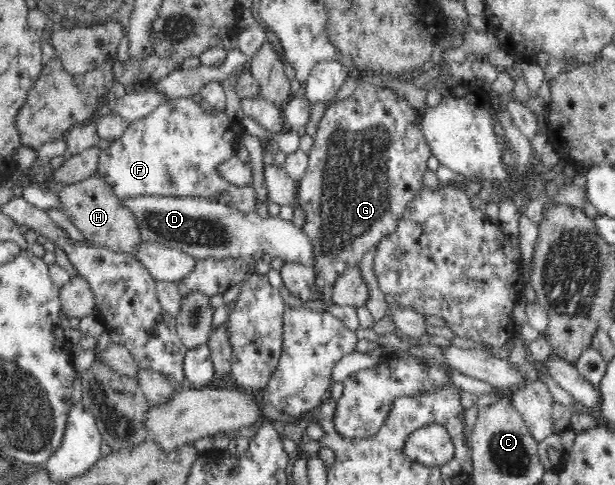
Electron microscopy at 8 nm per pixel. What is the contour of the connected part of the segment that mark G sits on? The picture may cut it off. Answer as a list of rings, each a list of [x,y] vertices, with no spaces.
[[[363,75],[356,80],[358,85],[348,99],[325,109],[310,149],[306,173],[299,181],[299,205],[306,214],[303,233],[313,245],[314,283],[319,289],[334,283],[382,239],[392,236],[402,213],[423,184],[426,161],[431,155],[421,127],[416,125],[414,108],[392,91],[370,84]]]

